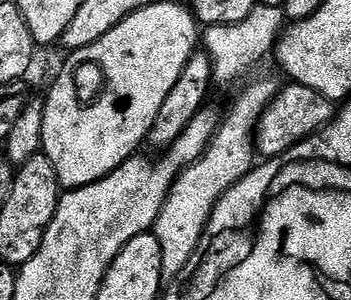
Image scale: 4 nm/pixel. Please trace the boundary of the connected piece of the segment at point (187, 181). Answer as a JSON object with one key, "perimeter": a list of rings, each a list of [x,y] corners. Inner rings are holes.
{"perimeter":[[[261,78],[258,82],[253,82],[237,99],[233,102],[233,107],[220,119],[217,131],[213,133],[209,146],[203,152],[203,156],[198,162],[192,162],[190,166],[181,171],[181,175],[173,182],[173,187],[169,190],[165,202],[161,206],[161,211],[157,217],[155,233],[159,240],[161,249],[161,280],[162,283],[169,284],[181,277],[182,272],[187,268],[195,248],[201,242],[201,237],[205,231],[205,226],[209,223],[211,212],[215,204],[225,195],[227,191],[237,183],[243,176],[247,176],[255,165],[255,135],[257,132],[257,121],[261,119],[261,113],[269,107],[273,97],[277,95],[279,82],[273,78]]]}

